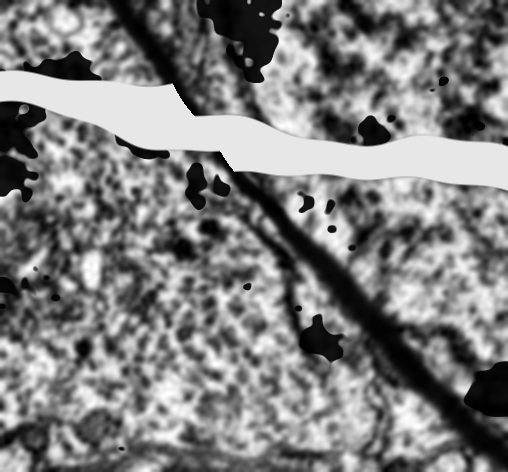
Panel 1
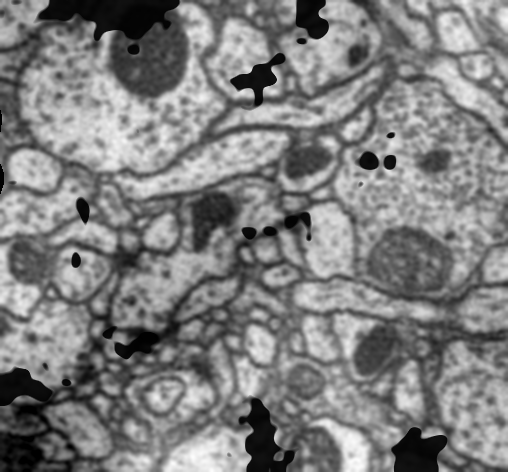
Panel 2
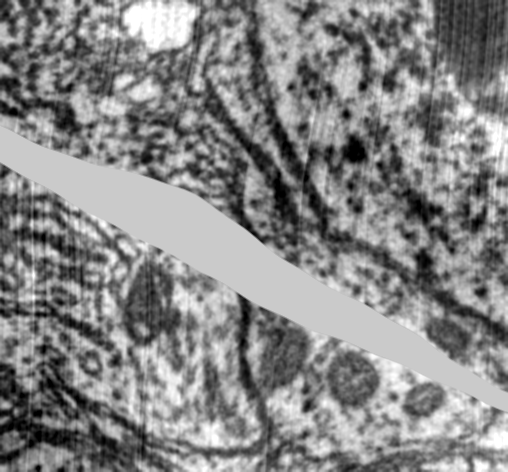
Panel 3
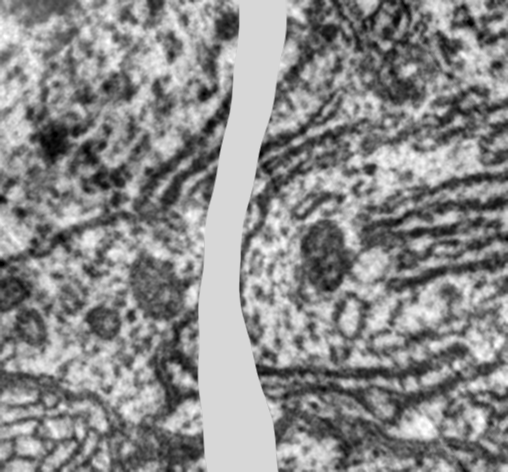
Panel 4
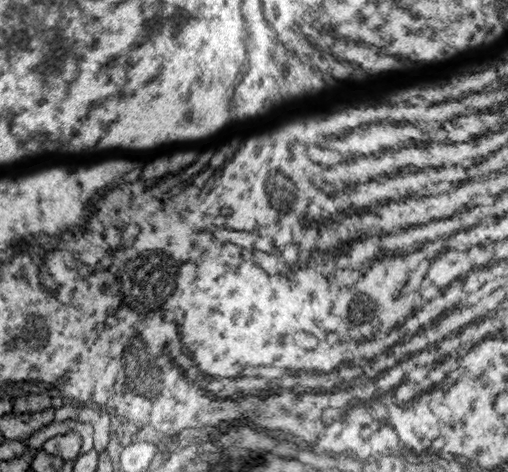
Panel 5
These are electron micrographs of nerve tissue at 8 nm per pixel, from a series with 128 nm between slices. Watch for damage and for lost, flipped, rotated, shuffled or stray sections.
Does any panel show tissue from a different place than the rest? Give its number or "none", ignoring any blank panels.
2

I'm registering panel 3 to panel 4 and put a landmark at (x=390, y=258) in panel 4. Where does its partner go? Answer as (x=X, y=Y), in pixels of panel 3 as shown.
(x=91, y=295)

